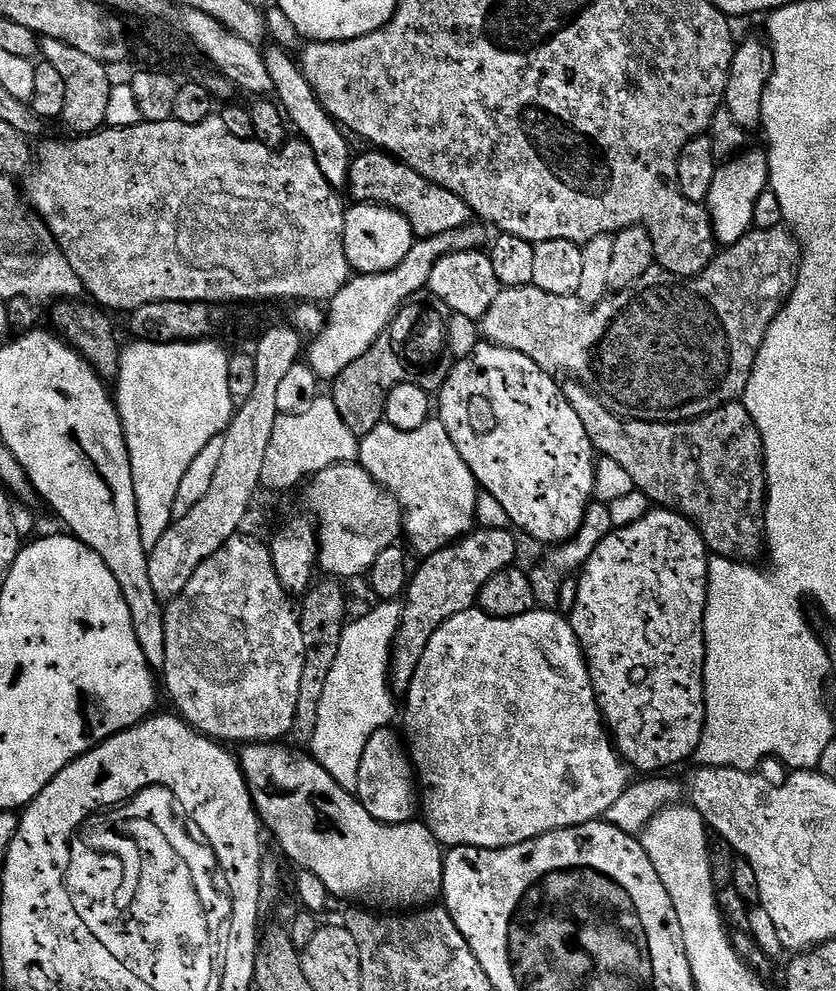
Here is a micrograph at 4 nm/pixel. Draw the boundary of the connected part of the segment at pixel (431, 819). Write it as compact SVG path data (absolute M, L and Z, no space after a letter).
M479 607L454 614L430 638L418 670L406 693L408 705L403 705L403 735L406 747L418 781L418 800L422 805L422 820L441 845L454 848L509 848L522 842L530 842L547 832L576 828L579 824L590 824L607 817L610 806L624 796L630 786L628 780L629 765L616 750L616 745L600 714L600 707L594 694L592 679L588 673L588 663L584 661L584 652L572 629L571 619L567 615L559 616L556 610L533 610L518 618L494 618L481 612Z

